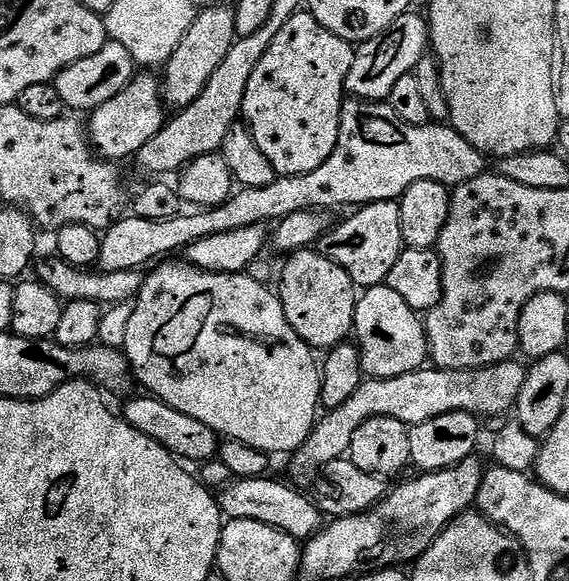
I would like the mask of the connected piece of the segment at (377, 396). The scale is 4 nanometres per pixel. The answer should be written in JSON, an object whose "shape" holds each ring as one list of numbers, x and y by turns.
{"shape":[[514,358,506,359,504,363,498,363,492,367,479,367,475,371,440,371,438,369,420,369,410,371,401,377,389,377,388,379,364,378,362,385,345,401,345,405,337,405,337,409,327,411,316,422,315,428,309,433,302,447,297,452,297,458,307,467,322,469,327,463,344,458,351,450,353,433,365,425,373,417,393,417,397,421,408,425,433,421,433,417,441,417,445,413,469,413,476,417,506,416,512,410,521,397,521,388,525,385,527,367,524,364,515,363]]}

